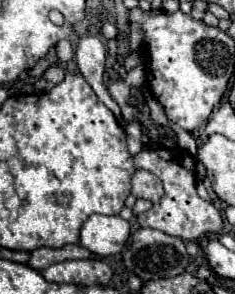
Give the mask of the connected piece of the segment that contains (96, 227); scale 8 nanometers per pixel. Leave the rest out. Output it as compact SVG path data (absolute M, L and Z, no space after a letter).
M93 214L81 228L79 244L97 256L113 256L121 252L129 238L129 222L121 216Z

